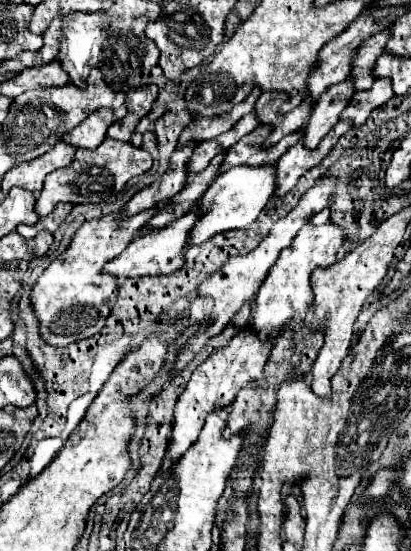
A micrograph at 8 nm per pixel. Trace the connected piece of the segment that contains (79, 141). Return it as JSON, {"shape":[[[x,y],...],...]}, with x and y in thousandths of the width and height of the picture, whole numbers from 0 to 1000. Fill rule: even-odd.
{"shape":[[[243,196],[234,203],[224,203],[200,225],[190,225],[180,236],[161,240],[161,247],[151,247],[156,258],[185,265],[185,269],[238,269],[248,261],[248,254],[258,250],[258,236],[268,225],[277,225],[282,218],[292,218],[307,207],[307,196]]]}

